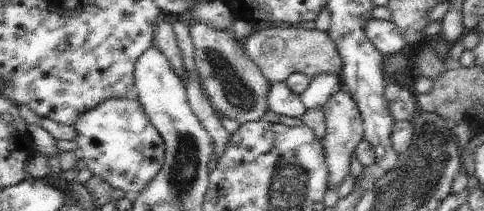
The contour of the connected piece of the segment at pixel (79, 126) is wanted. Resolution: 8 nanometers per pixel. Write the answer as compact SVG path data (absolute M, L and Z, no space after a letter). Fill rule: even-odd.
M134 94L102 100L94 108L78 114L70 126L76 132L72 142L76 142L76 156L82 170L88 170L90 176L98 176L110 188L124 194L140 192L164 162L162 140L150 126Z

